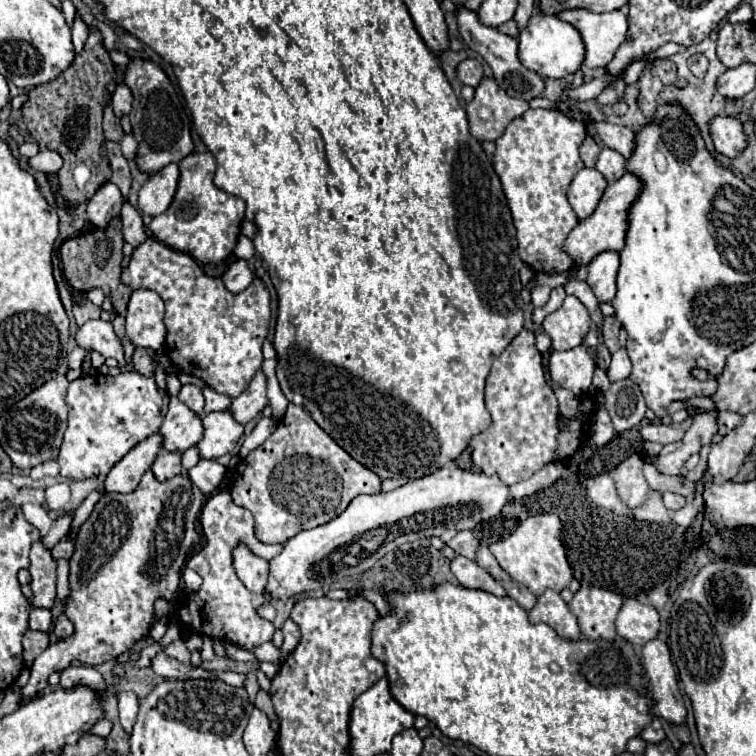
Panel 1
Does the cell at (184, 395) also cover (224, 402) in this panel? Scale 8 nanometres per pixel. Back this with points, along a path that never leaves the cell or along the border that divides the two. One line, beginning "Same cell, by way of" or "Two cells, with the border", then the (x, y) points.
Two cells, with the border (202, 388), (202, 393), (205, 398), (203, 414)

